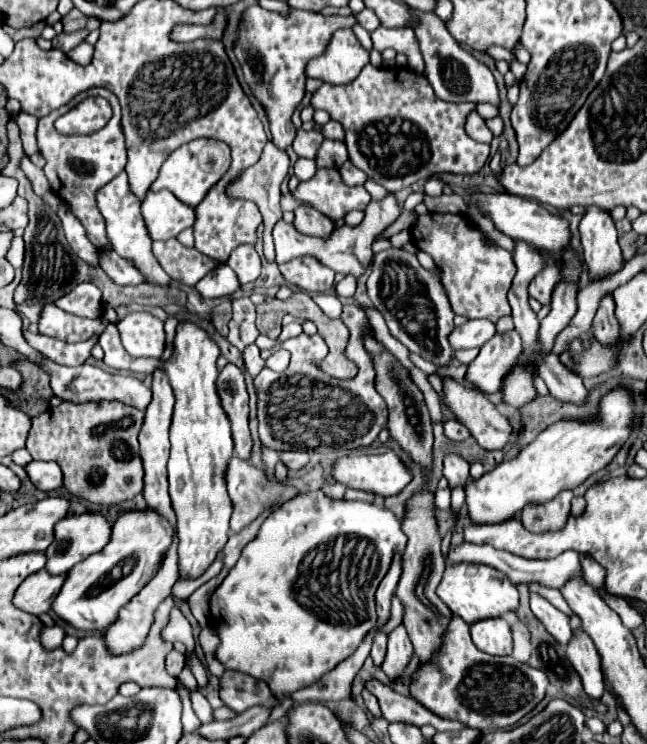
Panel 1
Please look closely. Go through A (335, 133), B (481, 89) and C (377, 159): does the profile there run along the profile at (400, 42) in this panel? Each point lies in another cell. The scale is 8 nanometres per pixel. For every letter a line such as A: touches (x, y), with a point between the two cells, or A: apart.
A: apart
B: touches (420, 50)
C: touches (412, 70)

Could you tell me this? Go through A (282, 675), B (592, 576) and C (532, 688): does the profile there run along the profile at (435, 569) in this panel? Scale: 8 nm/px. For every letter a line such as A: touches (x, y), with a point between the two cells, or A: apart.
A: touches (404, 536)
B: apart
C: touches (440, 640)

